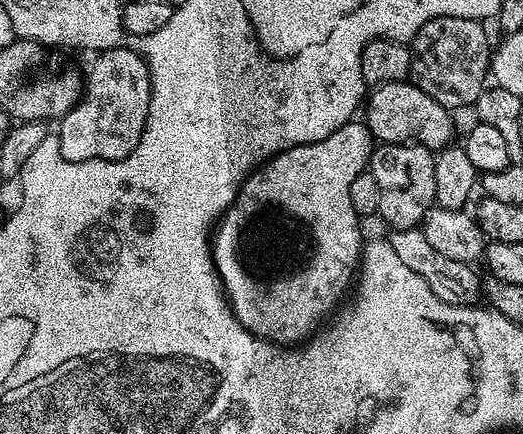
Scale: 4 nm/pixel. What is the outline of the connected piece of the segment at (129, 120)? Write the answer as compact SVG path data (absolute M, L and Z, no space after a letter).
M121 45L116 48L99 52L98 57L86 73L83 95L74 105L74 109L63 116L56 131L60 143L61 157L69 162L84 161L122 161L135 150L136 144L143 134L146 122L148 103L151 101L150 72L147 71L146 61L135 48Z

